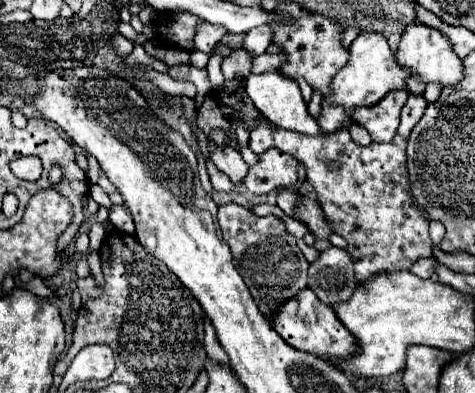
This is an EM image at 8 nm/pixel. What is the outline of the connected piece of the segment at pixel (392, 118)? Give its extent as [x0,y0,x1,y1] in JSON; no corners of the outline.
[353,91,407,143]

